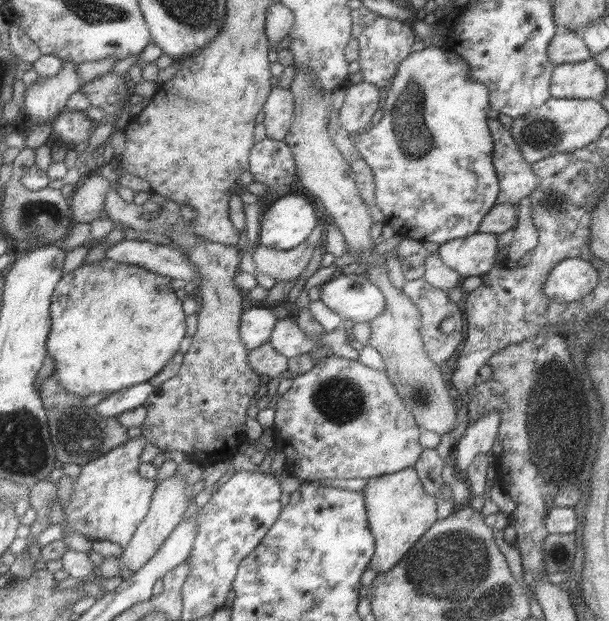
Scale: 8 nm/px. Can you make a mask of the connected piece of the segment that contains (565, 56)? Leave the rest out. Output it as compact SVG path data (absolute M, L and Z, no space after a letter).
M565 31L555 34L548 48L548 57L554 66L563 63L579 63L592 58L591 51L579 32Z

